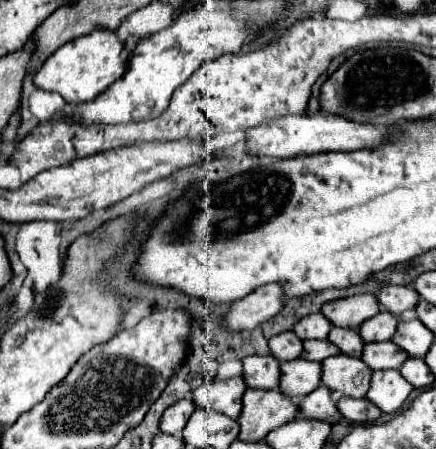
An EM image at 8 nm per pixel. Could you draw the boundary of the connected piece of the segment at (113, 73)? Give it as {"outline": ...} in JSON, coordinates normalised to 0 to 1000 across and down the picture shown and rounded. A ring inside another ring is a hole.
{"outline":[[[216,67],[202,80],[147,98],[106,129],[96,151],[78,165],[78,192],[106,205],[133,205],[147,227],[206,227],[284,165],[284,134],[275,129],[280,111],[284,98],[271,89],[266,71]]]}

